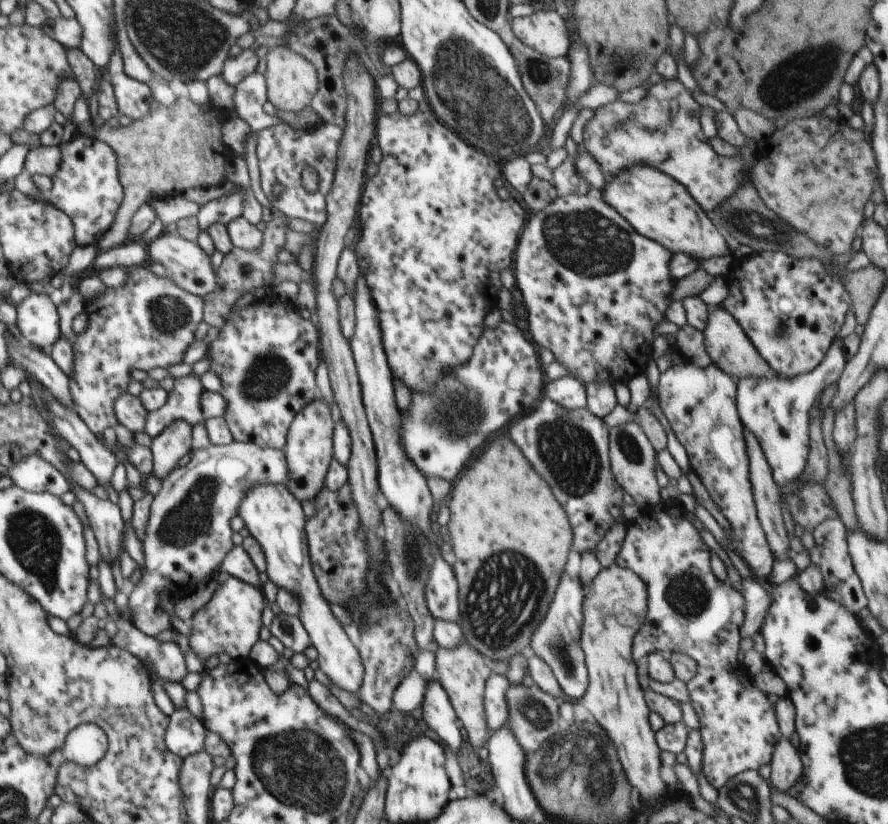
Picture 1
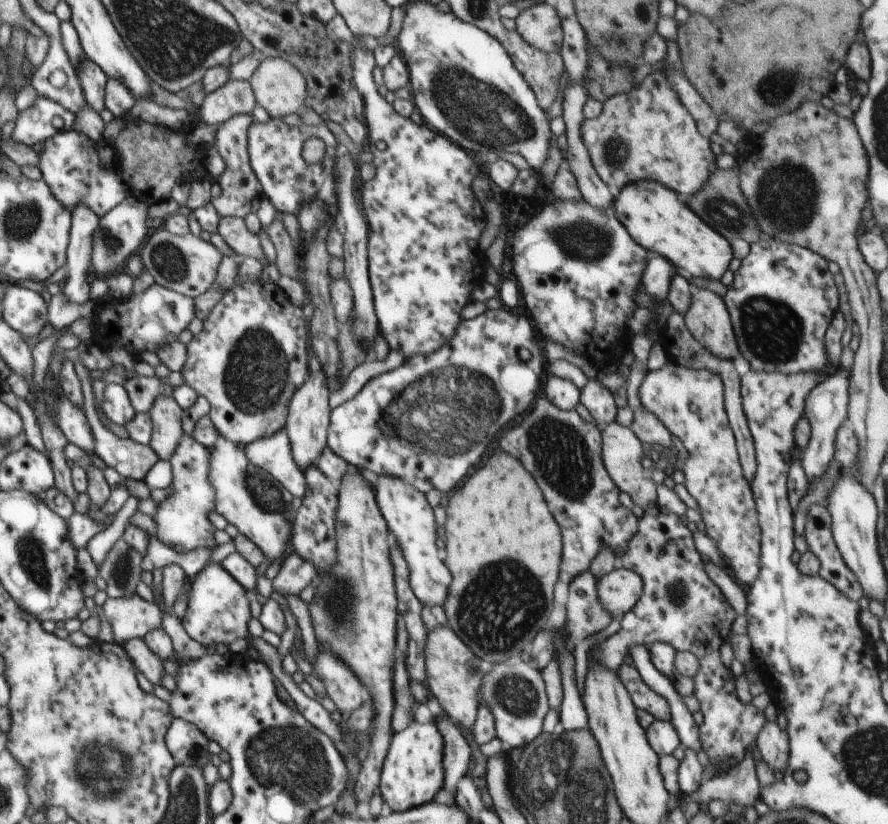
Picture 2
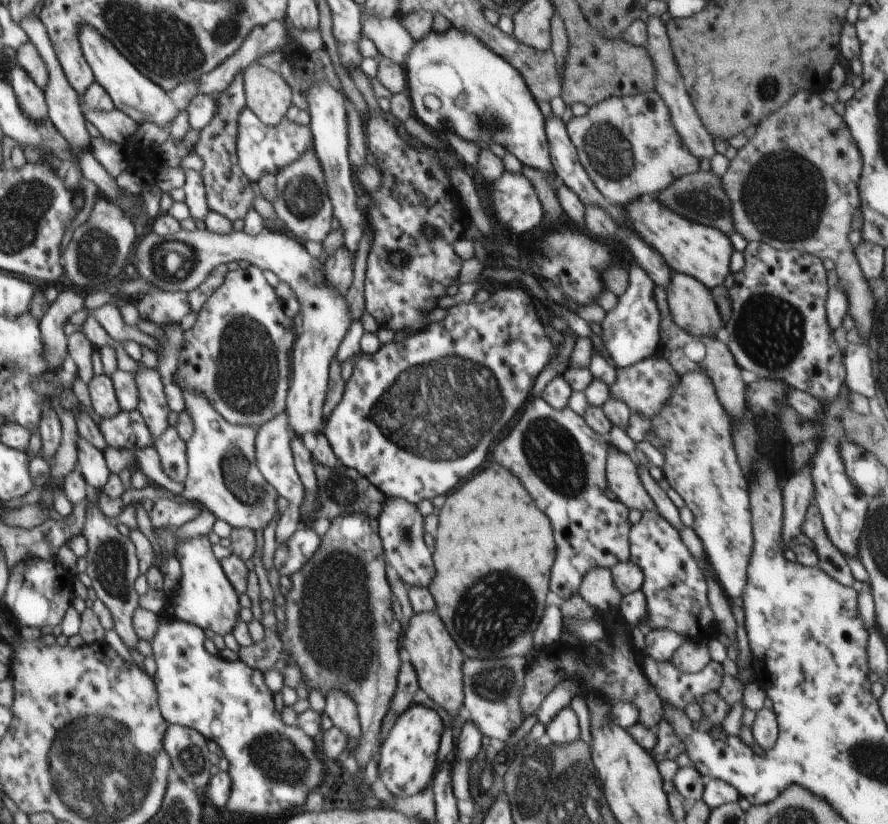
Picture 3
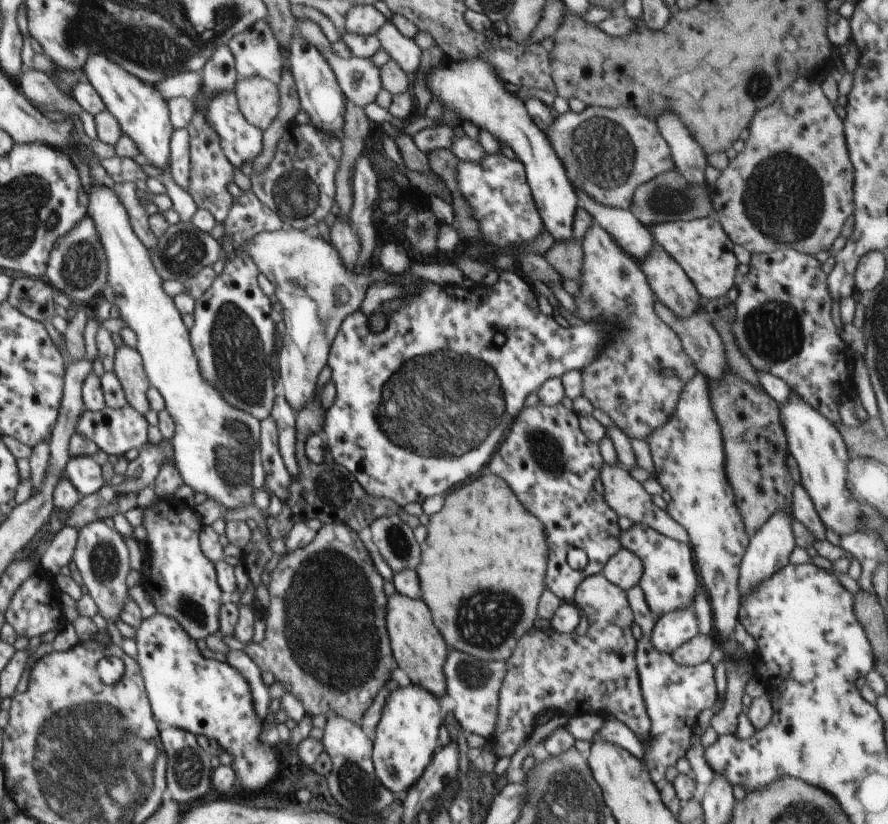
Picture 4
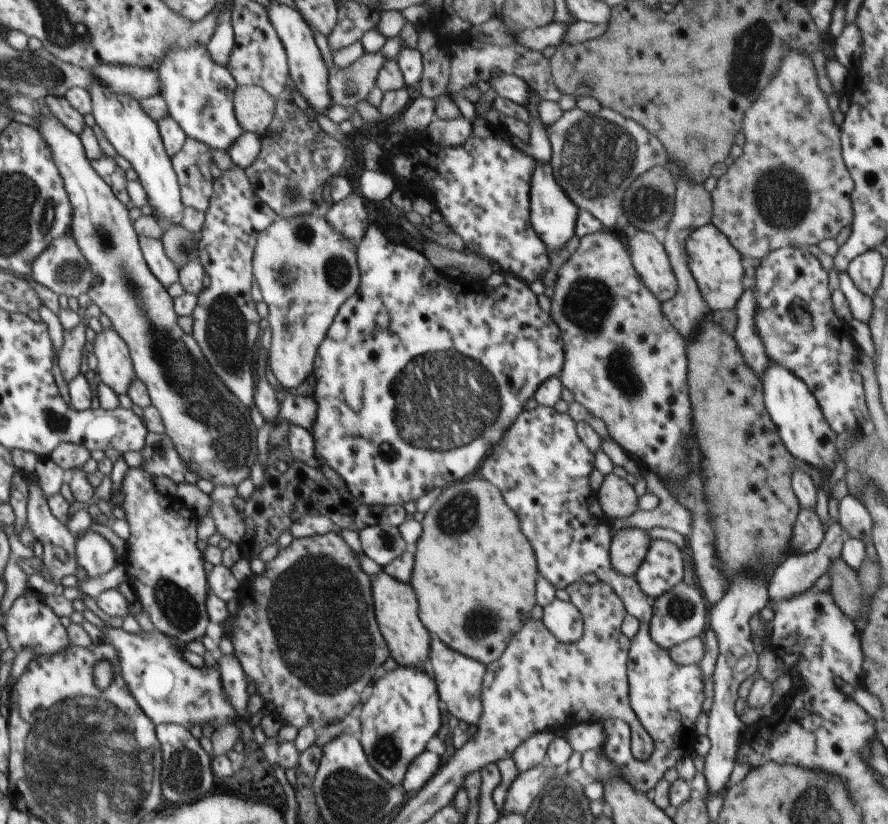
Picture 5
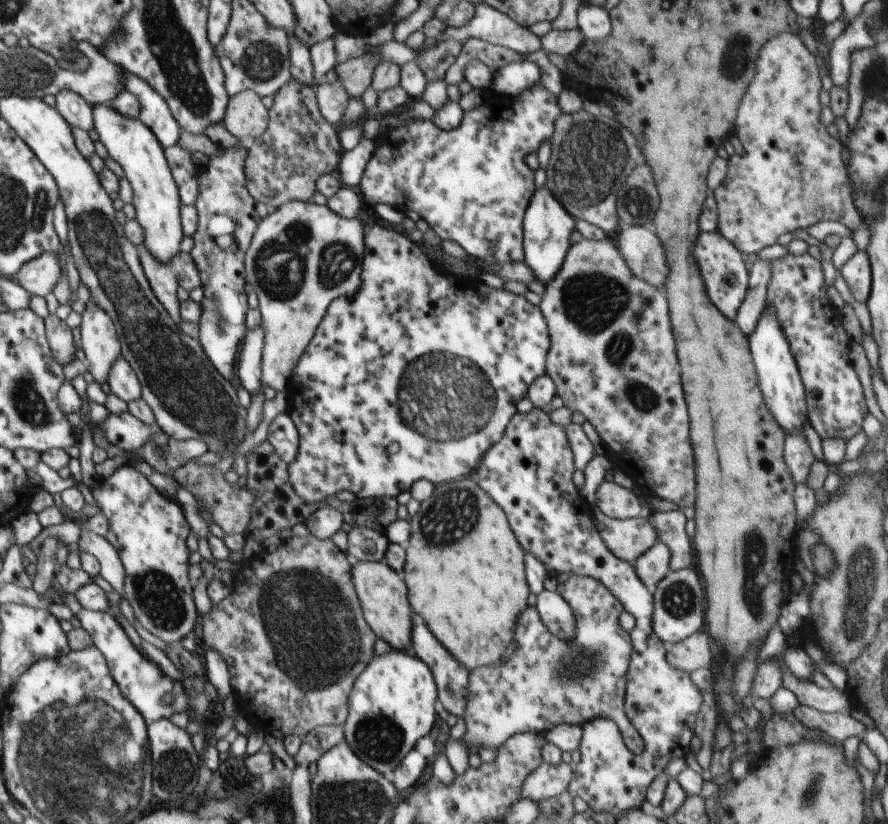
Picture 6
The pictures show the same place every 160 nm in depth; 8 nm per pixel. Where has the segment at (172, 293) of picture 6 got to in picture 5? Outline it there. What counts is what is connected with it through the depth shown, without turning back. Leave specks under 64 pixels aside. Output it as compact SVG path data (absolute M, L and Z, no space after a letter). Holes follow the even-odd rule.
M140 235L138 238L143 257L150 267L152 274L154 274L166 288L174 284L174 282L178 282L179 271L168 259L166 253L164 253L161 239L151 239L144 235Z

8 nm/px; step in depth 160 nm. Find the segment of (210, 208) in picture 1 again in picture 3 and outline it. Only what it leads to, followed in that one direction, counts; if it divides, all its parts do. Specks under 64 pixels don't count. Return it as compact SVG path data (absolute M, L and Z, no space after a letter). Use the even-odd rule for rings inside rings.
M238 75L226 91L214 95L217 96L218 112L213 121L200 131L200 140L194 153L204 160L204 169L200 174L206 187L208 206L234 222L246 216L255 199L251 180L242 172L237 155L238 119L240 113L247 108L242 76Z

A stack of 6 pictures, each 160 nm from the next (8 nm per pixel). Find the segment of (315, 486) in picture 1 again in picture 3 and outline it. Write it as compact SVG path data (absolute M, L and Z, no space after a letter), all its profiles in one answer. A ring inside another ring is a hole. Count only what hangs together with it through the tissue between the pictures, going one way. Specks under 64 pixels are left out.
M182 229L169 236L160 236L157 232L147 230L142 240L136 244L131 261L134 263L139 276L165 291L184 291L189 293L198 288L218 265L226 265L228 262L240 262L248 260L250 264L262 270L272 270L279 280L290 284L294 296L299 302L299 310L302 311L302 334L297 336L293 349L291 350L291 381L287 392L285 413L288 417L289 427L294 436L302 439L306 432L322 434L321 429L325 422L323 406L326 400L326 393L329 385L330 360L336 355L338 346L342 342L351 324L350 311L345 298L329 287L325 277L324 262L312 257L303 242L295 238L286 236L283 232L263 230L259 235L252 236L244 231L234 231L229 235L219 235L218 233L206 230L187 231Z

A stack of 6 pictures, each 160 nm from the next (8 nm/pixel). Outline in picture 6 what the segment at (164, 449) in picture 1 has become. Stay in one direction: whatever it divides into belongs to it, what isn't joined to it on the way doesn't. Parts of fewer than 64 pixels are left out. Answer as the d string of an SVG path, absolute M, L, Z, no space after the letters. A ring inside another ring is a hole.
M89 300L86 311L82 313L82 323L76 329L76 333L80 334L80 340L84 354L86 355L86 363L88 369L94 376L97 383L104 384L107 382L112 365L121 357L121 348L114 321L104 312L96 303Z

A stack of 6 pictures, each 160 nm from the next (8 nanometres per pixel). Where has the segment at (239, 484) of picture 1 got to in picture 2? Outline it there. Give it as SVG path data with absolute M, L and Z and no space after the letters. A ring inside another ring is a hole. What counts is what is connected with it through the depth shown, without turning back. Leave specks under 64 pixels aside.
M285 429L245 445L247 459L279 480L292 494L302 497L306 490L305 474L294 462ZM184 434L169 460L173 470L172 494L157 504L157 512L151 517L155 522L154 536L177 553L197 548L215 550L219 546L214 539L217 529L208 519L208 514L215 511L215 488L209 481L210 459L211 448ZM134 593L129 597L108 597L103 604L106 623L113 628L116 643L143 639L149 632L162 628L163 612L156 603L148 602Z

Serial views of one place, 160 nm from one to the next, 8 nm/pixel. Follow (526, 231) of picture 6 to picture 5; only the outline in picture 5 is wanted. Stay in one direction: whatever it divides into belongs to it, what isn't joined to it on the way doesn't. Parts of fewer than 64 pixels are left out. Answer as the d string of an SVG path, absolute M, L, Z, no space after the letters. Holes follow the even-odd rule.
M535 162L530 185L530 220L536 234L544 241L547 250L557 251L575 235L578 208L555 181L553 168L548 163Z

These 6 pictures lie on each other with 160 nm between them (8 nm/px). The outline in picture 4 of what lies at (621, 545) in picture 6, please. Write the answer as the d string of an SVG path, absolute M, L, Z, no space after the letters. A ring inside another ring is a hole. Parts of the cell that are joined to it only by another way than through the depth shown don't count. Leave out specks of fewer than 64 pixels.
M620 549L607 563L603 564L601 573L616 586L627 591L638 585L643 573L642 561L628 549Z

